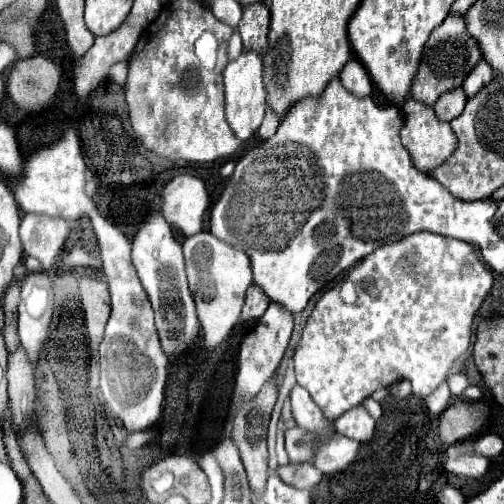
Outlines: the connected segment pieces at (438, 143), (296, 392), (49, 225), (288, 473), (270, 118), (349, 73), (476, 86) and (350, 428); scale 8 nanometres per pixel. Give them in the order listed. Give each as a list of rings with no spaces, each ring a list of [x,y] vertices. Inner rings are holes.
[[[414,98],[406,100],[406,104],[402,106],[402,114],[404,114],[404,126],[400,132],[402,146],[410,152],[414,168],[424,174],[430,174],[456,150],[456,134],[452,132],[448,122],[442,122],[436,118],[436,114],[430,106],[426,106]]]
[[[296,384],[290,392],[290,400],[292,400],[292,414],[294,414],[298,426],[308,428],[310,432],[320,432],[320,428],[328,426],[328,420],[322,416],[320,408],[314,404],[314,400],[308,396],[306,388]]]
[[[24,214],[20,222],[20,238],[24,254],[40,260],[44,270],[48,270],[54,266],[54,260],[62,250],[68,232],[70,226],[64,218],[44,214]]]
[[[288,464],[288,466],[280,466],[276,470],[276,474],[286,482],[292,484],[296,488],[314,488],[320,480],[322,480],[322,472],[312,466],[312,464]]]
[[[266,112],[264,122],[262,122],[262,126],[258,128],[258,136],[260,136],[262,140],[274,136],[276,130],[278,130],[278,124],[280,124],[280,118],[278,118],[274,112]]]
[[[350,60],[344,66],[344,70],[340,72],[340,82],[348,92],[356,94],[358,98],[370,96],[370,92],[372,92],[372,80],[358,60]]]
[[[482,58],[482,60],[474,66],[474,70],[468,74],[468,78],[464,80],[462,88],[464,88],[466,96],[472,98],[472,96],[474,96],[482,86],[486,86],[492,78],[494,78],[494,70],[492,70],[492,66]]]
[[[360,404],[360,406],[354,406],[354,408],[350,408],[348,412],[344,412],[344,414],[334,422],[334,428],[336,428],[336,432],[342,434],[342,436],[348,436],[348,438],[358,440],[358,442],[368,442],[368,440],[374,436],[376,422],[374,422],[374,418],[368,414],[368,410]]]

